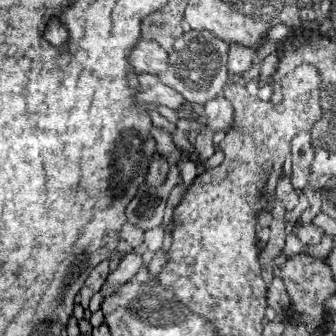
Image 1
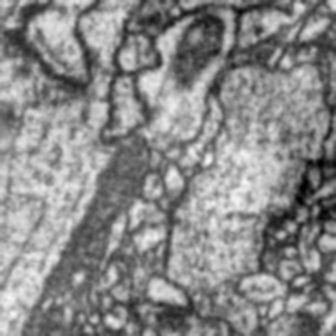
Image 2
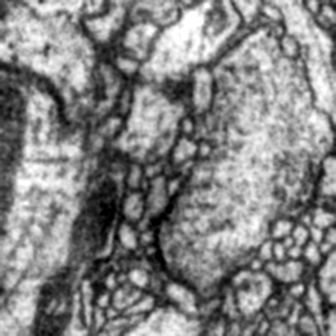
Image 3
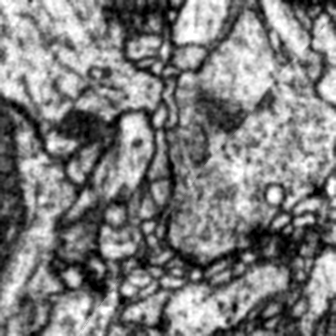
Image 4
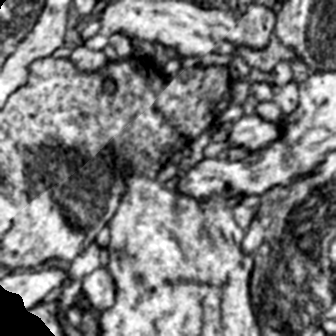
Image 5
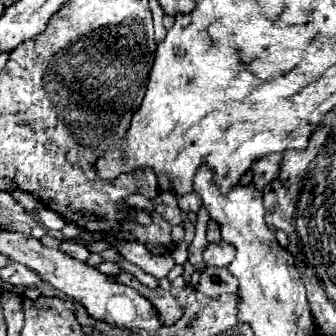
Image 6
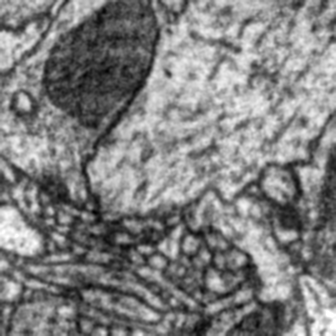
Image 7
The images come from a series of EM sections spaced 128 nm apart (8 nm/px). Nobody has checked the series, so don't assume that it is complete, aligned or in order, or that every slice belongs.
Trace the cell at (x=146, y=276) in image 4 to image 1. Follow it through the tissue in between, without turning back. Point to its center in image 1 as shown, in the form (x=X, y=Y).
(x=100, y=335)

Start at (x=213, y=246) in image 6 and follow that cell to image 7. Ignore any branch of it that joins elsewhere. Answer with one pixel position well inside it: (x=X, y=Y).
(x=231, y=260)

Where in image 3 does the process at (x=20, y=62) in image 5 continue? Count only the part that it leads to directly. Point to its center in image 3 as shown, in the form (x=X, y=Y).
(x=332, y=95)

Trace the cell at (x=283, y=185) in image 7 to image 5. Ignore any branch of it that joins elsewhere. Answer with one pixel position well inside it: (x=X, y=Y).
(x=243, y=213)

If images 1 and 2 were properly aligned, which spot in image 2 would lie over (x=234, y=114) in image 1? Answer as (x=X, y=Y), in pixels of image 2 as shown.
(x=229, y=118)

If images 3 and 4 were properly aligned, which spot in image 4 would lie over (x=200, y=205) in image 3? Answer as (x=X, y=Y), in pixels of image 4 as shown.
(x=208, y=188)

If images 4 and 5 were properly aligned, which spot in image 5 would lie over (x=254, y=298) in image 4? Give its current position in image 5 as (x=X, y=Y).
(x=190, y=14)

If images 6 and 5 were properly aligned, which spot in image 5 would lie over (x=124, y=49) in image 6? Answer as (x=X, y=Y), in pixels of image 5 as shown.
(x=76, y=224)

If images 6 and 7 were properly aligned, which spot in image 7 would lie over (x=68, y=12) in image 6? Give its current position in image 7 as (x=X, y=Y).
(x=71, y=16)

